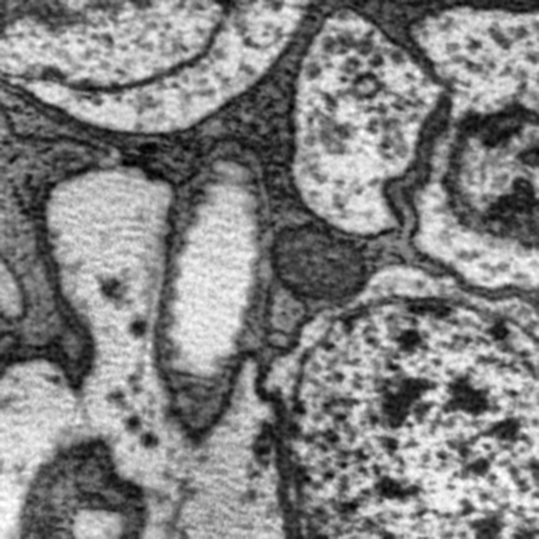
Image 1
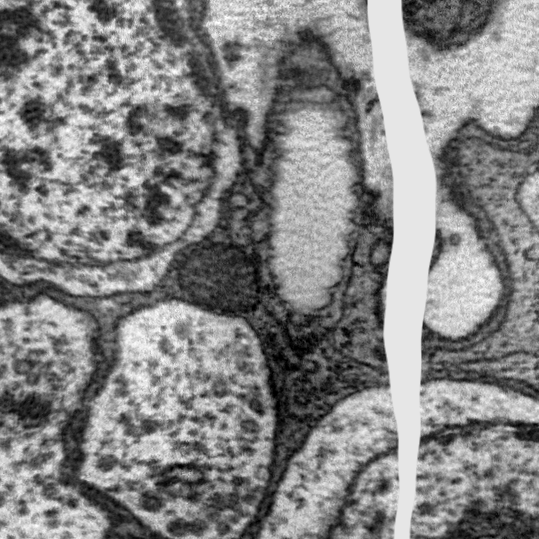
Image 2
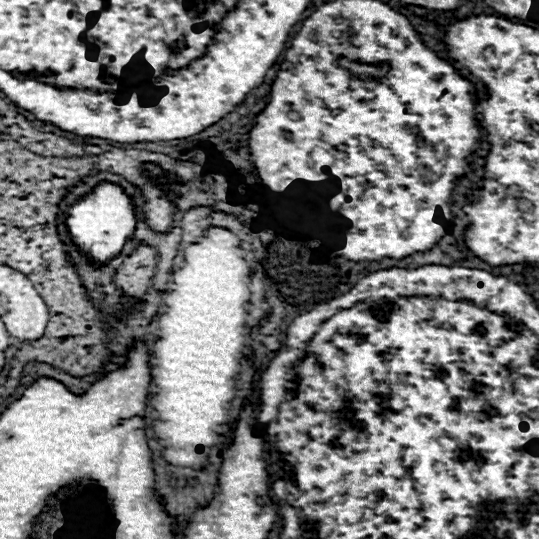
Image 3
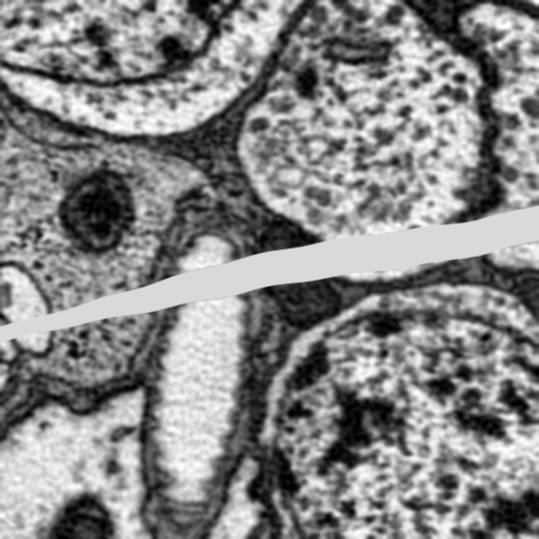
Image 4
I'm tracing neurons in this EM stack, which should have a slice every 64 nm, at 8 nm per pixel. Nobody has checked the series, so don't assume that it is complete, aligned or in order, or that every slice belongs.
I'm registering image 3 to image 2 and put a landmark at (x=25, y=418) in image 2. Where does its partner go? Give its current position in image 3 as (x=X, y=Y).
(x=515, y=153)

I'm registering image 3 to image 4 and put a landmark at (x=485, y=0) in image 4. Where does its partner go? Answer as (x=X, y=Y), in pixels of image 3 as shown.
(x=489, y=17)

